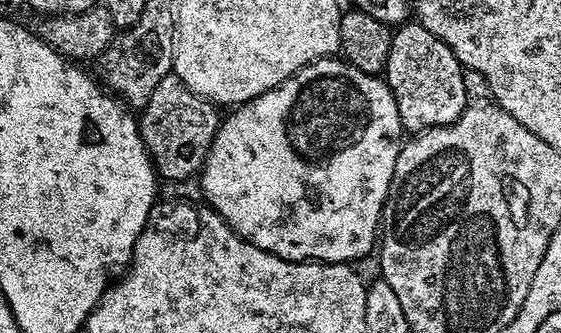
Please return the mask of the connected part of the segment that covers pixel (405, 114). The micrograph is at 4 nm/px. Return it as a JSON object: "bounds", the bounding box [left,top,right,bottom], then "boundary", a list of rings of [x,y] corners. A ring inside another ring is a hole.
{"bounds":[384,22,466,133],"boundary":[[[406,22],[394,32],[392,50],[388,54],[384,79],[390,92],[396,98],[396,110],[400,114],[400,122],[407,133],[427,132],[430,128],[439,128],[445,124],[456,122],[466,109],[466,80],[462,63],[452,54],[452,50],[436,34],[432,34],[425,26],[417,22]]]}

